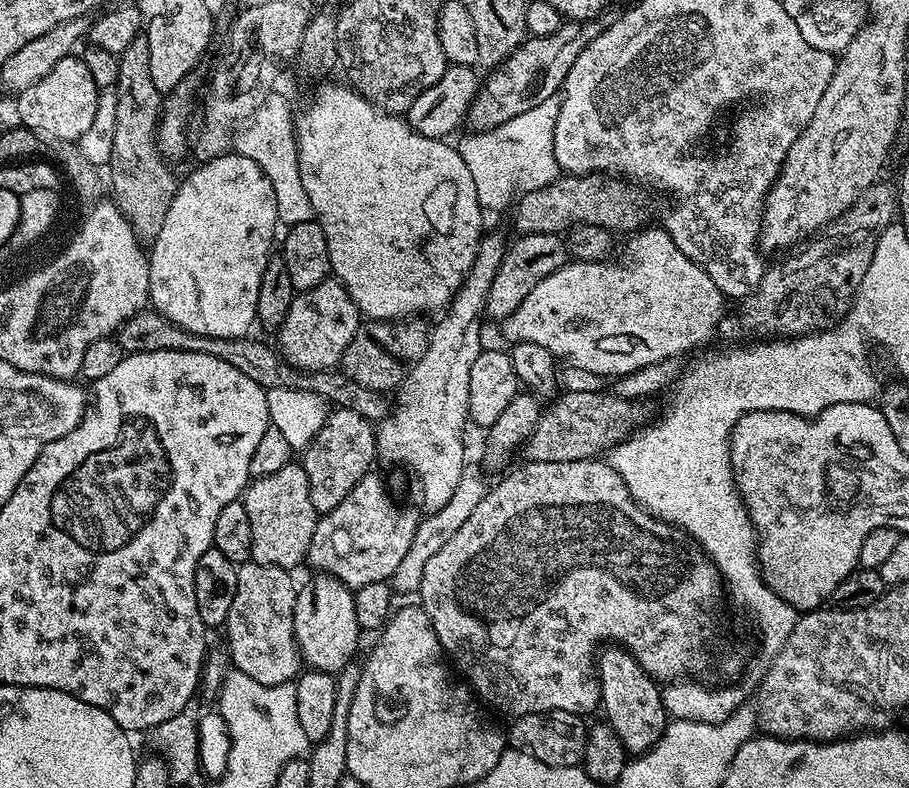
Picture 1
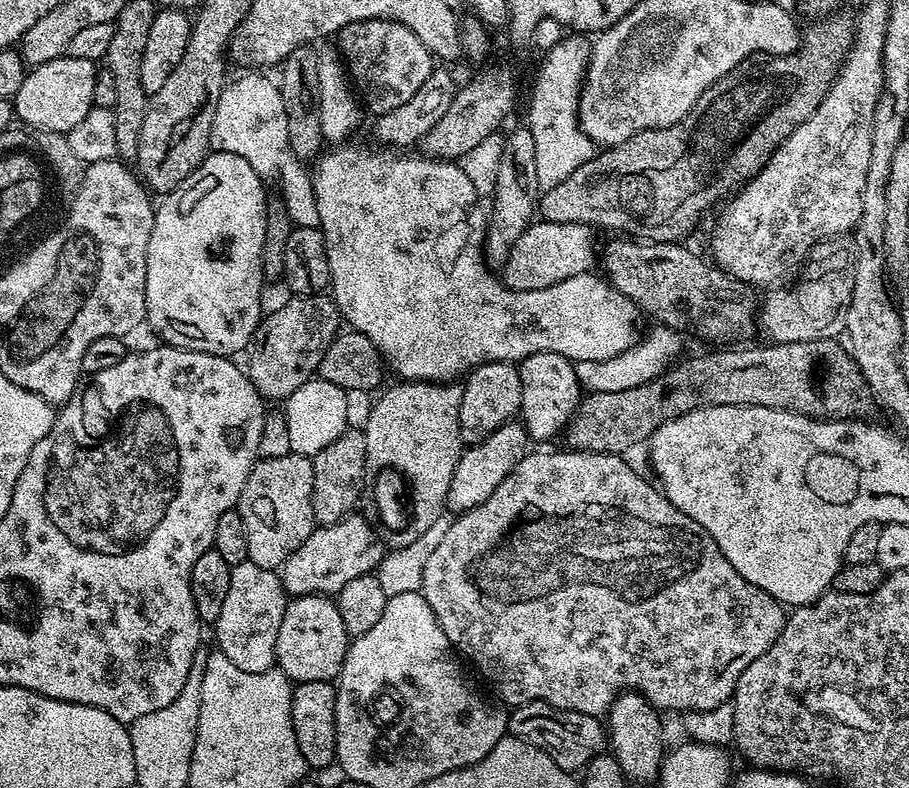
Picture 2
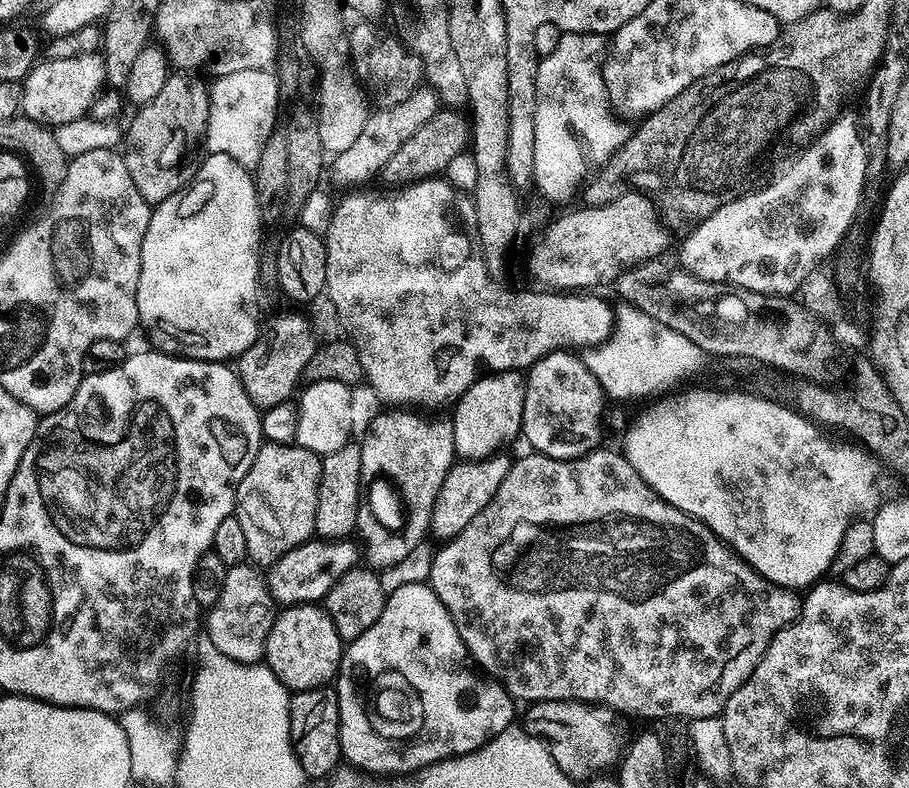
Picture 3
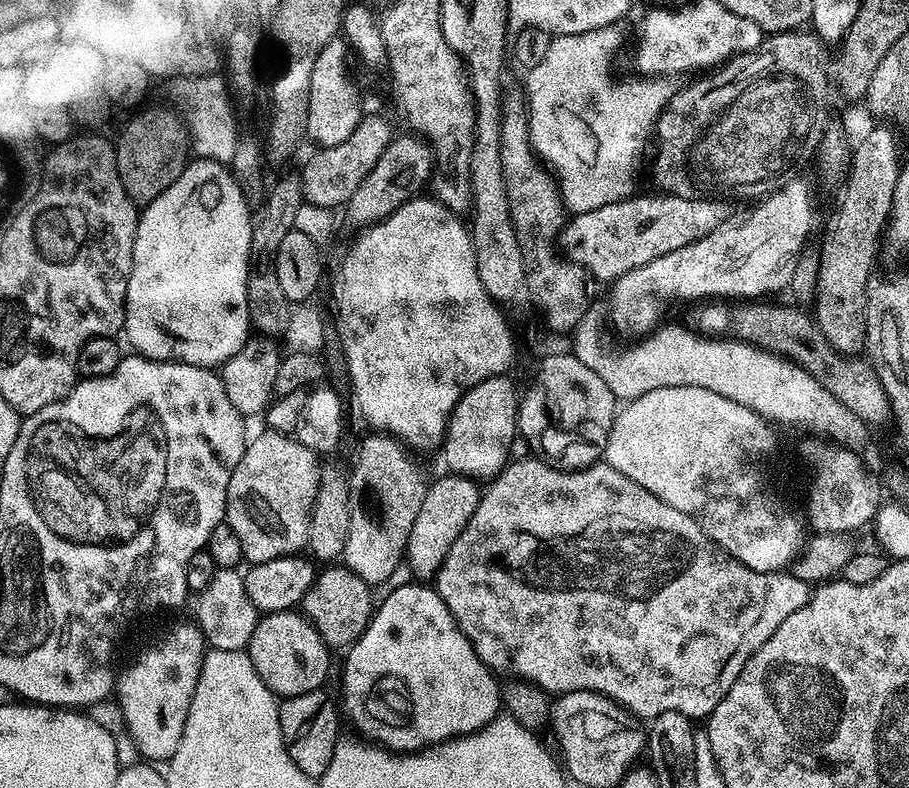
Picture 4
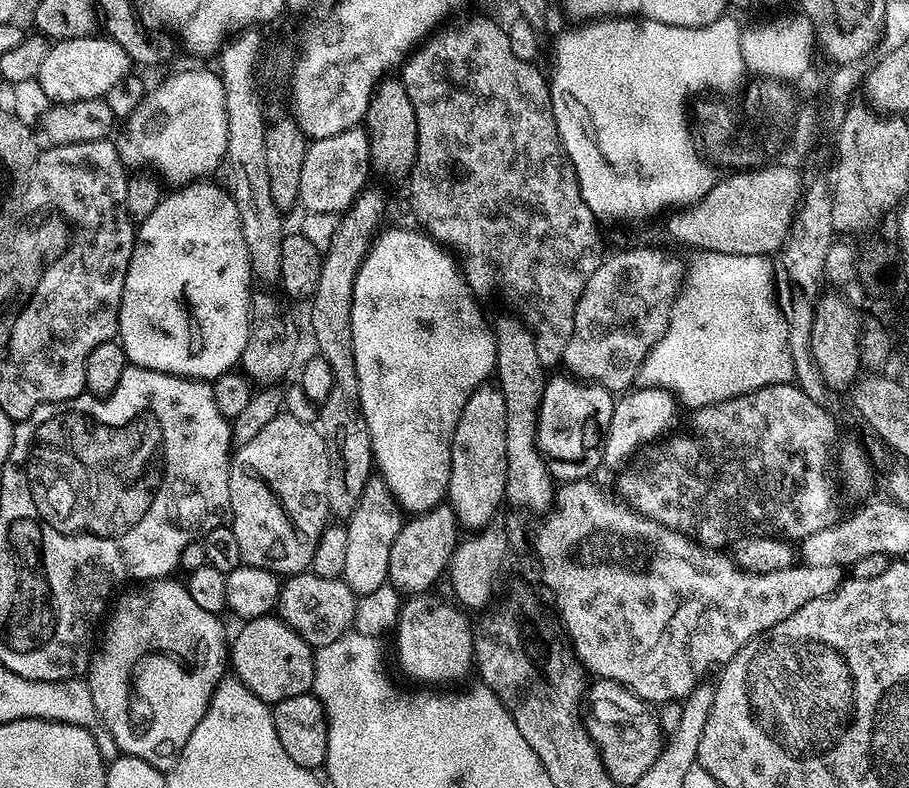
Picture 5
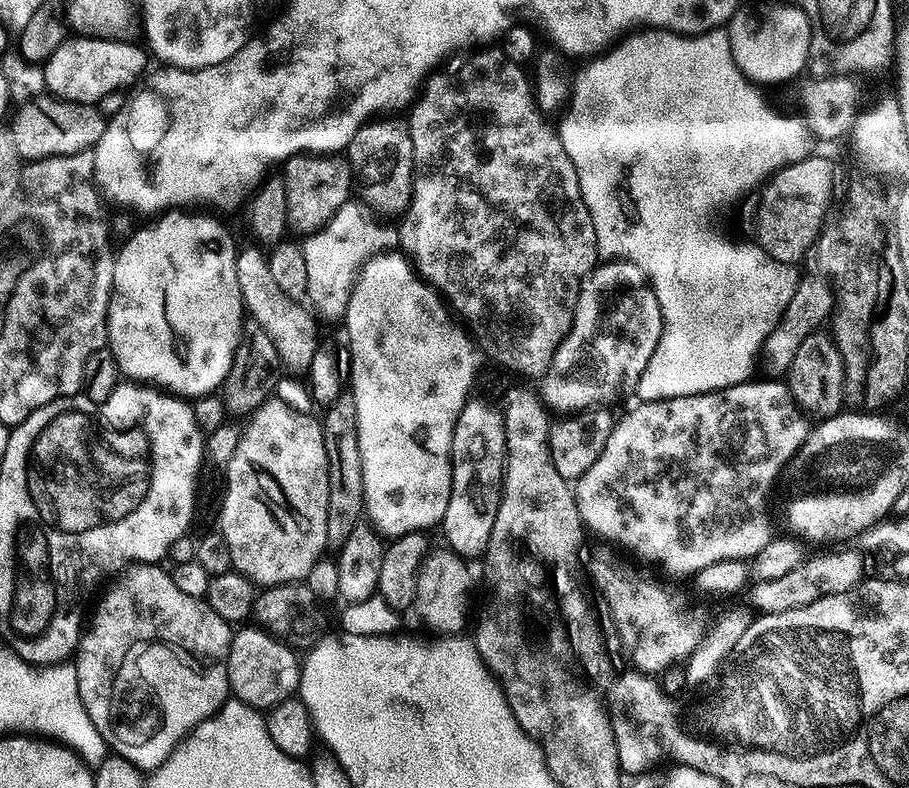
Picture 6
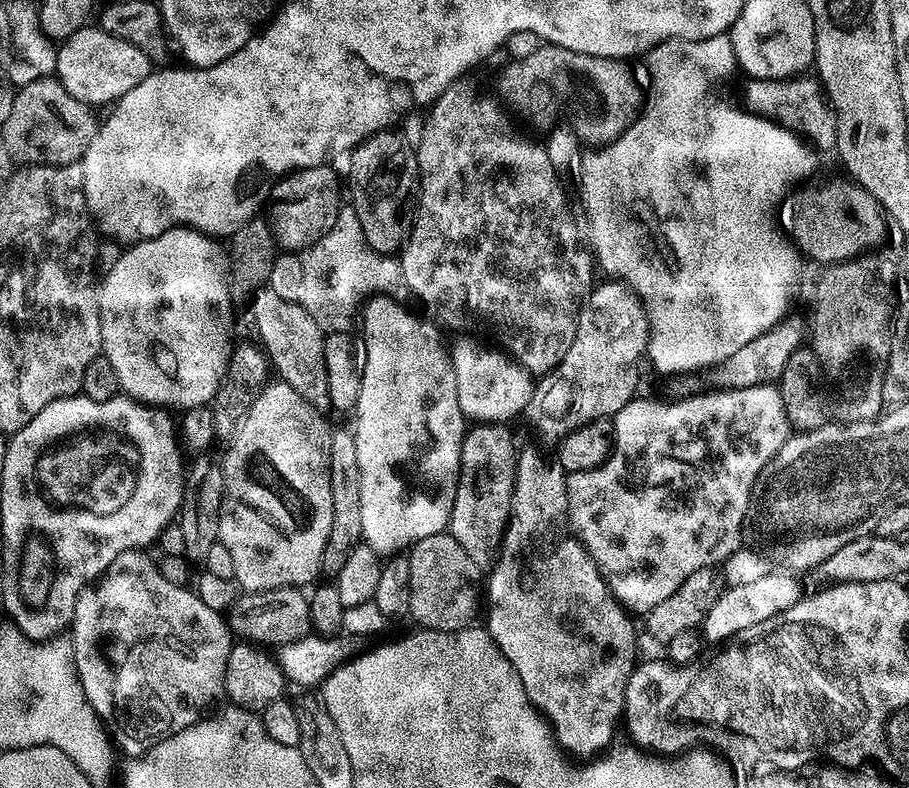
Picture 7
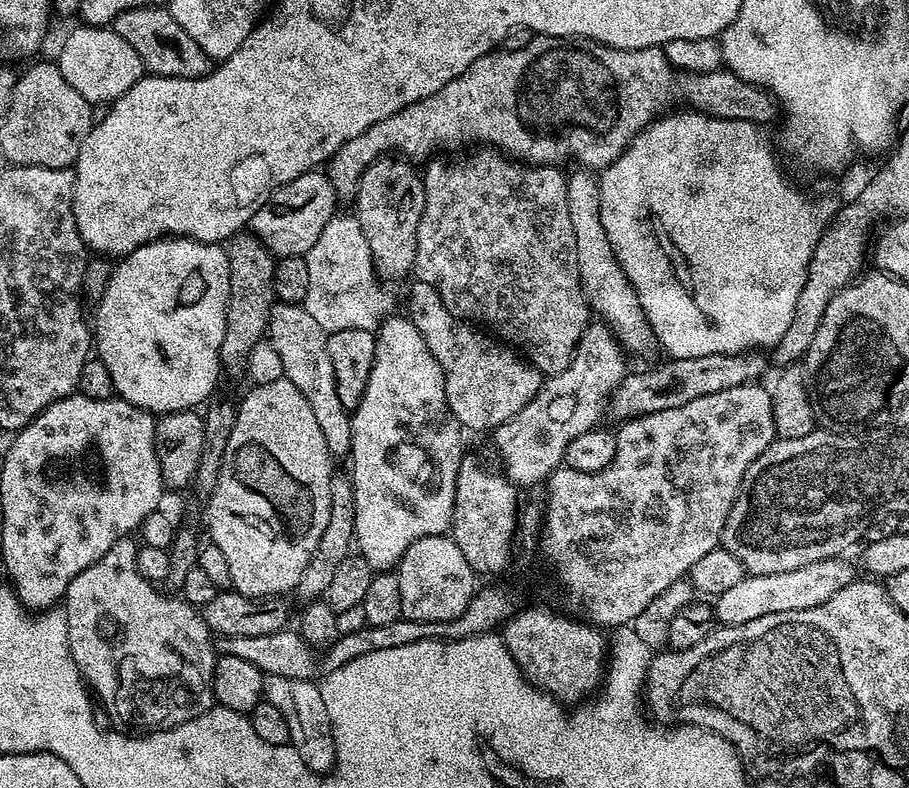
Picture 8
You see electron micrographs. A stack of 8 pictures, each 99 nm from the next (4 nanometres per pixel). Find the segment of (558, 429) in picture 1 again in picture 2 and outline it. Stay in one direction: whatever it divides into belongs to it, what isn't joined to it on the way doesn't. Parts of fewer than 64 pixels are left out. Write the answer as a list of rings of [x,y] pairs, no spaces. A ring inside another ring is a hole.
[[[835,339],[789,344],[768,342],[765,343],[765,348],[724,346],[719,350],[712,350],[716,352],[704,352],[701,356],[690,357],[682,364],[677,363],[669,367],[663,376],[656,376],[642,386],[634,386],[630,390],[587,393],[581,399],[575,414],[572,415],[571,422],[568,423],[567,447],[573,452],[601,452],[611,456],[628,454],[635,444],[640,444],[643,440],[644,443],[651,441],[652,435],[667,420],[710,406],[734,406],[735,404],[766,406],[774,410],[786,410],[794,414],[811,416],[814,420],[863,417],[870,396],[868,384],[849,349],[840,343],[839,339]]]

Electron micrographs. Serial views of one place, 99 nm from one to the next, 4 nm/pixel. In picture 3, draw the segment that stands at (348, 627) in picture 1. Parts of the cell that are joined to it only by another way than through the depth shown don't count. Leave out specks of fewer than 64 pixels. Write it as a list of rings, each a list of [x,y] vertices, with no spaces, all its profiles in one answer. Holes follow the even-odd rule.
[[[319,603],[293,604],[284,606],[276,613],[276,621],[270,626],[270,634],[266,638],[264,647],[263,663],[268,665],[270,670],[278,678],[278,682],[286,685],[289,693],[295,694],[302,690],[311,688],[323,688],[335,681],[336,673],[340,670],[340,658],[342,655],[342,641],[338,630],[334,630],[334,622],[328,617]]]

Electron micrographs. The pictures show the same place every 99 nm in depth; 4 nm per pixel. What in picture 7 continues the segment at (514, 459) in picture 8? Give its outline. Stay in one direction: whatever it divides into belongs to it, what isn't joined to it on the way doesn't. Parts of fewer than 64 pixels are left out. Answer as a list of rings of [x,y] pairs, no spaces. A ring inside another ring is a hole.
[[[608,278],[603,281],[605,284],[597,283],[595,287],[593,287],[592,291],[588,293],[587,296],[584,297],[584,305],[580,307],[580,317],[578,318],[578,322],[576,323],[576,333],[574,334],[574,342],[570,342],[570,350],[566,350],[566,354],[562,358],[562,362],[558,362],[558,366],[550,372],[545,372],[543,376],[539,377],[538,383],[535,385],[533,390],[533,396],[531,402],[528,404],[526,409],[527,416],[530,416],[531,422],[536,426],[537,430],[541,432],[542,435],[545,436],[548,440],[553,440],[553,442],[559,441],[566,434],[570,434],[574,431],[575,428],[580,428],[583,424],[589,424],[592,420],[603,420],[605,418],[615,417],[616,412],[618,410],[622,410],[622,406],[626,406],[629,402],[633,400],[633,398],[637,395],[636,387],[640,384],[640,360],[642,364],[642,357],[647,353],[648,350],[648,333],[650,331],[649,323],[648,323],[648,309],[640,295],[639,292],[636,291],[635,288],[629,286],[627,283],[621,282],[616,278]]]

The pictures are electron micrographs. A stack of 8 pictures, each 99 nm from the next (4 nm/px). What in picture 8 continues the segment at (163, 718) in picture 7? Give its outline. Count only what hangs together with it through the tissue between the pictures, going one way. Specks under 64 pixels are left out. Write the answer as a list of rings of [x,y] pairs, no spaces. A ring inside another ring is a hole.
[[[121,538],[103,558],[86,566],[64,592],[62,615],[68,627],[70,654],[91,695],[100,699],[99,707],[113,725],[150,733],[176,728],[214,707],[212,679],[218,653],[203,615],[179,595],[169,595],[146,579],[136,565],[137,551],[135,539]]]

